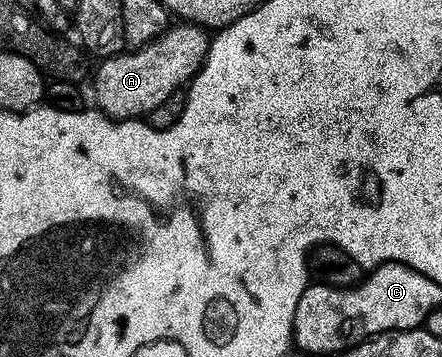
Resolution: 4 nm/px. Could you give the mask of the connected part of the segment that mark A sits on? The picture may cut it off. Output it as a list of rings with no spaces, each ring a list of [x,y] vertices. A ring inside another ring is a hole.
[[[174,23],[156,39],[138,49],[99,60],[102,62],[94,73],[94,101],[98,104],[95,106],[107,117],[115,119],[145,118],[154,108],[194,80],[206,62],[211,40],[211,34],[201,25]]]

